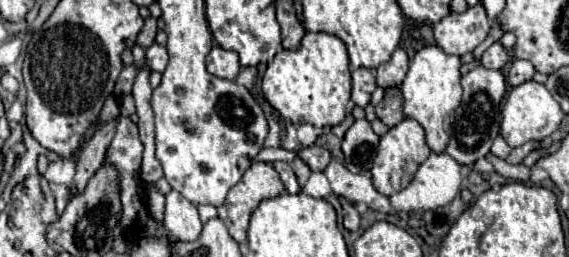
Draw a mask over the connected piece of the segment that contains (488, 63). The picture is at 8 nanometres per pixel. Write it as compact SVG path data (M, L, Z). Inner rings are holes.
M494 42L482 56L482 66L486 68L492 68L492 70L498 70L502 68L506 62L508 62L508 52L504 50L504 46L500 42Z

